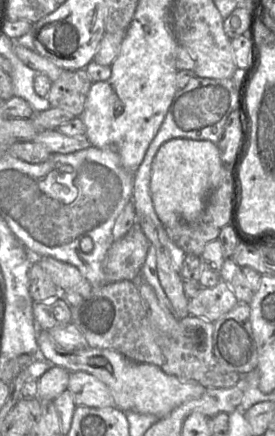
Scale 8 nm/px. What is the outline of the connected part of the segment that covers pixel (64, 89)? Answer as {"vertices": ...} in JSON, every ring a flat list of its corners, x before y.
{"vertices":[[85,69,64,70,52,83,46,98,52,107,59,107,71,112,74,117,80,117,92,83]]}

